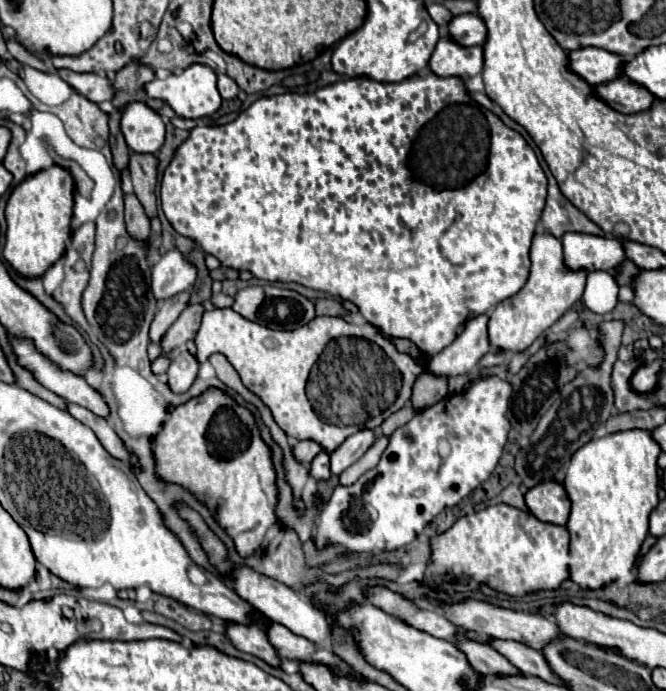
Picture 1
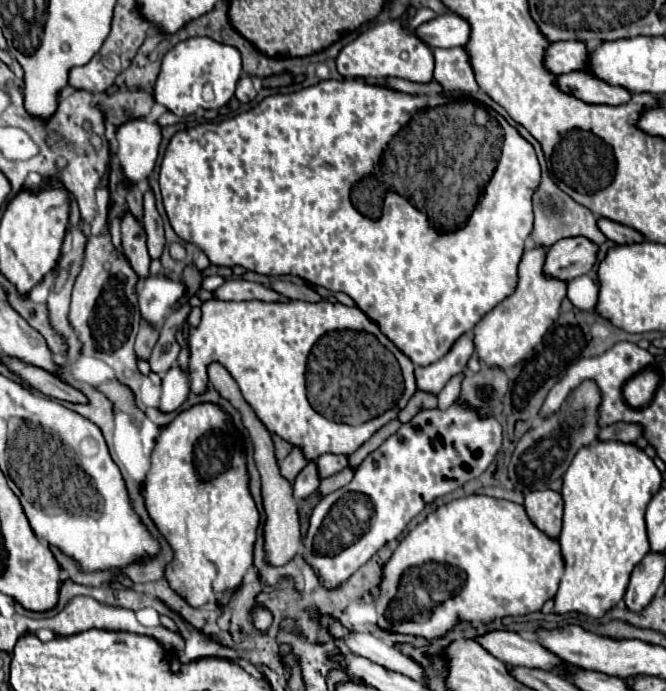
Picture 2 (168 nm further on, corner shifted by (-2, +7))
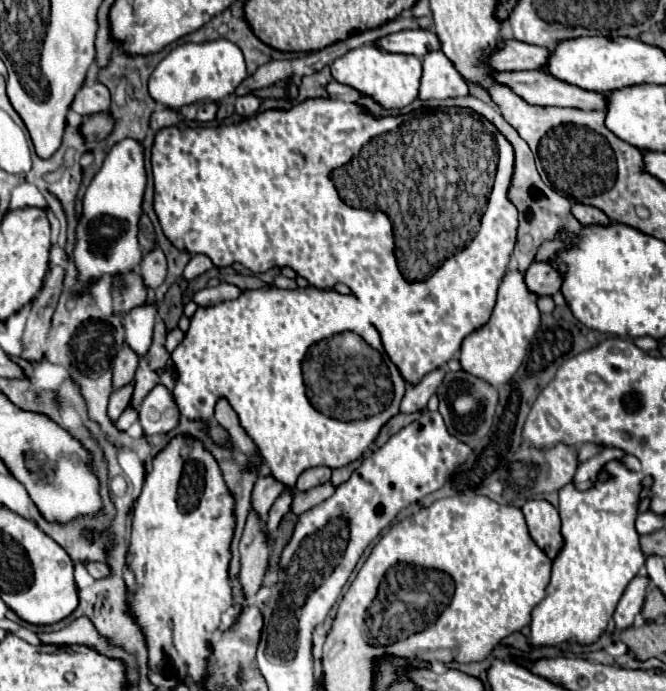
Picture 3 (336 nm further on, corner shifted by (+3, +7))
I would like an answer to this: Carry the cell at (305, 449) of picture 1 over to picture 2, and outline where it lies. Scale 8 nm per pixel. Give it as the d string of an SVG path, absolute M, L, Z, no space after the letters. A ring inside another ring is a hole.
M294 447L294 449L290 451L290 455L280 463L280 471L282 471L282 475L284 475L288 481L294 481L294 477L304 469L306 463L308 463L308 459L306 459L306 455L302 453L302 449L300 449L300 447Z

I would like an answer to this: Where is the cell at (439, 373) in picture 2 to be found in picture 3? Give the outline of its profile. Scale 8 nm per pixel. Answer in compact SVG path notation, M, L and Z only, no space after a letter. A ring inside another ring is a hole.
M435 369L433 373L427 373L419 385L415 387L407 387L405 397L401 401L401 413L415 413L415 411L423 411L427 407L429 397L435 393L437 385L441 385L443 381L443 371Z

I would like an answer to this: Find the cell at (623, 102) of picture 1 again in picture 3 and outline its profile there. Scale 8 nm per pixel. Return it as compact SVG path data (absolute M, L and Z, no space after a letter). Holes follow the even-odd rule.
M529 69L529 71L491 71L489 73L495 83L509 87L515 95L519 95L529 105L541 105L541 107L575 107L583 111L593 109L605 109L605 95L601 93L585 93L585 89L577 89L575 85L565 85L563 81L557 81L555 77L549 77L543 69Z

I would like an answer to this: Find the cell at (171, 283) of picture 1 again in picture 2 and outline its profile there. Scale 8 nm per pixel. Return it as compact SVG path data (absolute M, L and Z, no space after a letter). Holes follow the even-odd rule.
M160 273L144 281L140 289L138 289L138 299L142 309L142 319L160 327L168 309L184 295L186 287L182 281L174 281L172 275Z

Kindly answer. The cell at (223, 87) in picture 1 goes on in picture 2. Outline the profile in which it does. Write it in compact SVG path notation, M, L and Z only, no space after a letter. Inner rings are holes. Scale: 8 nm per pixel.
M242 75L242 77L238 79L238 85L236 85L236 97L238 97L238 101L242 101L242 103L248 103L248 101L252 101L252 99L256 97L254 85L252 85L252 81L250 81L248 75Z

